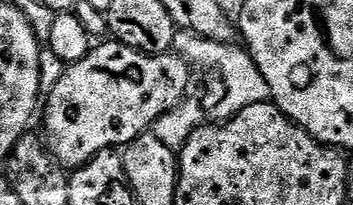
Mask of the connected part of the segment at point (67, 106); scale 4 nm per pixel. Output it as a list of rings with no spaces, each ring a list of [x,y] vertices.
[[[115,39],[97,44],[88,50],[88,54],[82,60],[75,61],[64,69],[65,73],[57,79],[52,94],[49,97],[47,94],[42,117],[44,113],[43,136],[46,138],[48,152],[65,170],[75,171],[100,153],[116,151],[131,145],[143,133],[149,132],[163,113],[178,108],[185,97],[189,96],[188,69],[189,62],[172,53],[139,53],[137,49],[126,47]]]

